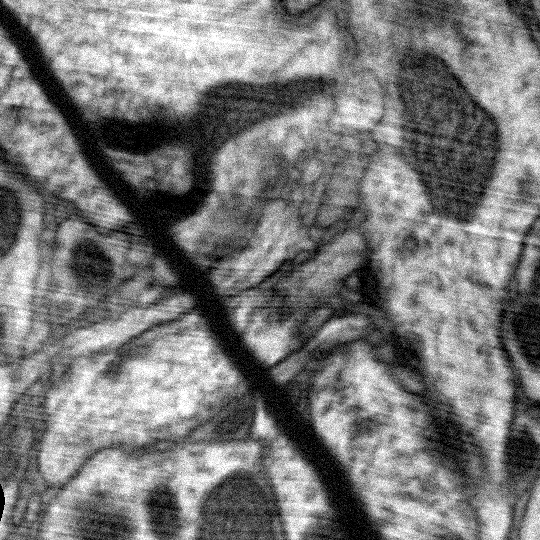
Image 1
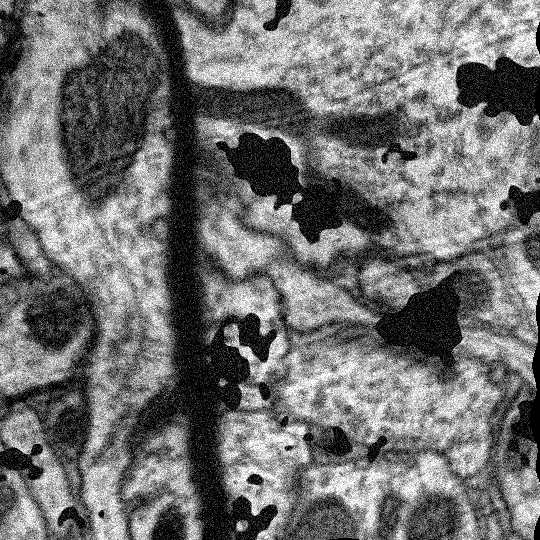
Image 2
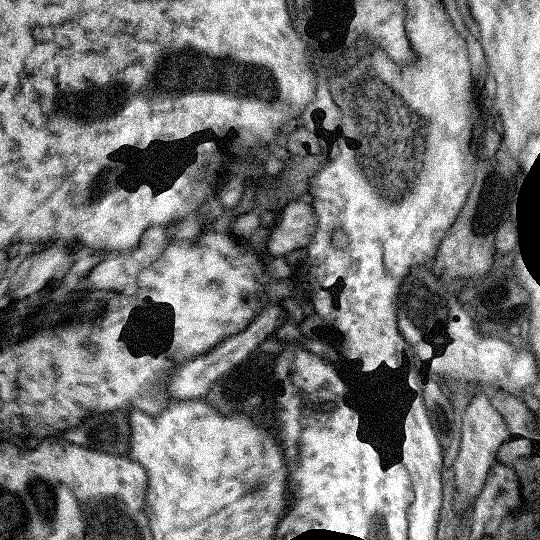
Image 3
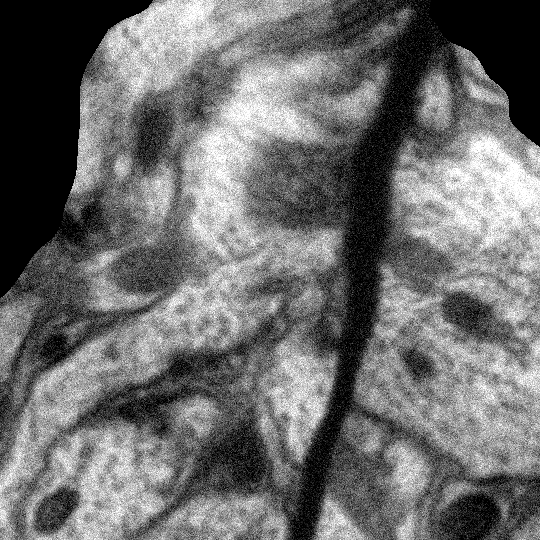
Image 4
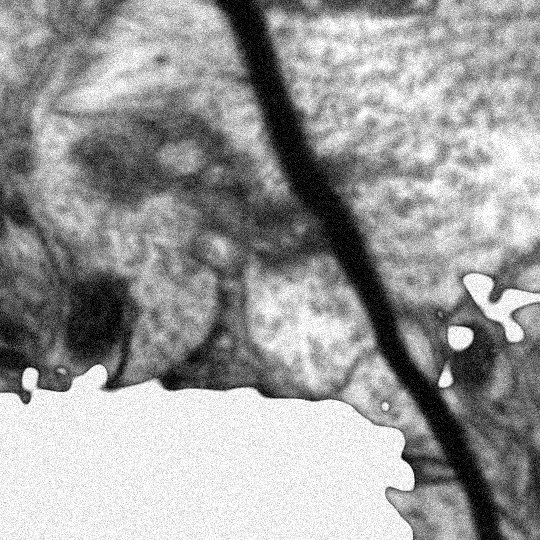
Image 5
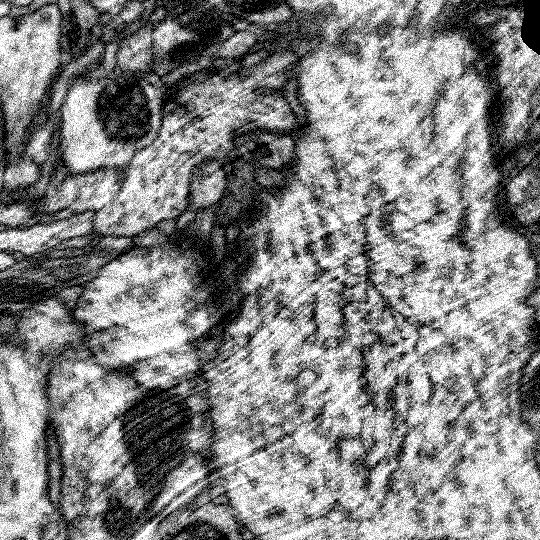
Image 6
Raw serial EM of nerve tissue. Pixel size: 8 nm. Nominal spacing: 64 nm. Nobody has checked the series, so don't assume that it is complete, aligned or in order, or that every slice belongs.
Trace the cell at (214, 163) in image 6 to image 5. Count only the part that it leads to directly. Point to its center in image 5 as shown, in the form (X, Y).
(214, 248)

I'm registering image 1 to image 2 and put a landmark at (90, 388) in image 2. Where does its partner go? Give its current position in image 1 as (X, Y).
(509, 409)

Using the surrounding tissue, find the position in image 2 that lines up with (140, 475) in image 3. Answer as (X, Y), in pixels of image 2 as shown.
(299, 471)

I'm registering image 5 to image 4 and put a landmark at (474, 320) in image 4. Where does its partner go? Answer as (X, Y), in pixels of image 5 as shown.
(350, 172)

